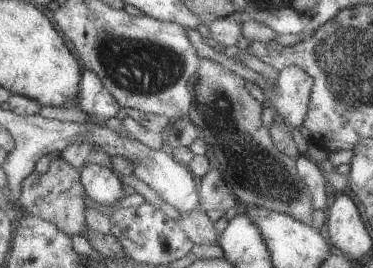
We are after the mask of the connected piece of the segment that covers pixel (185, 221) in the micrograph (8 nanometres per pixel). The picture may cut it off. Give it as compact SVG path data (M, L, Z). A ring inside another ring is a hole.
M197 208L180 216L177 223L187 232L195 244L211 245L215 242L218 243L218 237L221 233L217 231L215 222L209 219L206 211Z

